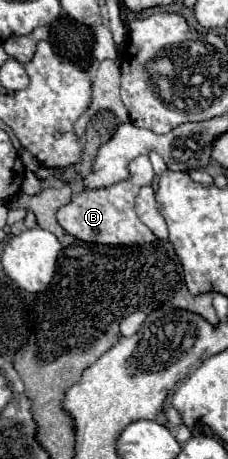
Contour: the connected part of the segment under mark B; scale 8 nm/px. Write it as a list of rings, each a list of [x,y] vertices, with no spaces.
[[[141,155],[129,163],[129,179],[119,181],[115,185],[95,189],[95,191],[81,191],[75,193],[73,199],[57,211],[57,221],[65,229],[65,233],[85,241],[85,243],[101,243],[113,247],[133,247],[155,241],[151,229],[147,229],[139,217],[135,215],[135,195],[143,185],[149,185],[153,179],[151,161],[147,155]]]

